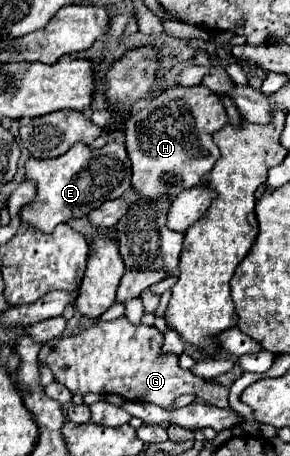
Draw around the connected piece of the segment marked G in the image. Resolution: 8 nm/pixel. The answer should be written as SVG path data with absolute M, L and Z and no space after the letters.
M126 318L112 322L98 322L96 326L84 330L78 336L56 338L40 348L38 364L48 366L54 380L64 384L72 394L120 394L128 400L142 400L170 410L174 400L182 394L196 394L208 404L230 408L228 392L230 388L218 384L206 384L202 378L194 376L190 370L178 366L178 356L162 350L164 336L154 326L130 326Z

